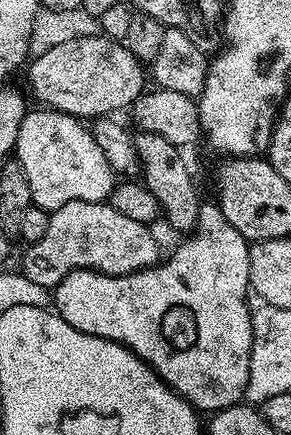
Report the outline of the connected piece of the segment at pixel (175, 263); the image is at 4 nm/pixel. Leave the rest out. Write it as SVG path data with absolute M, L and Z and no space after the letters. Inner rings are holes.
M212 200L201 201L196 228L185 238L169 258L167 255L159 264L133 274L70 272L54 287L54 310L70 328L121 342L136 351L197 411L215 412L237 405L248 388L250 243L228 225Z

